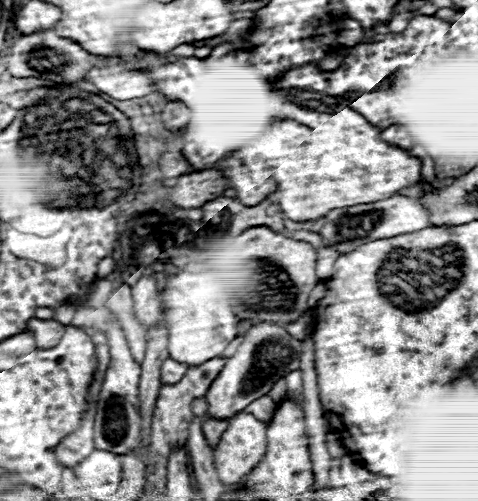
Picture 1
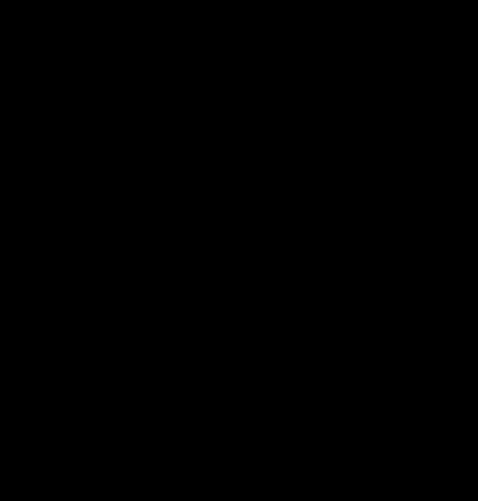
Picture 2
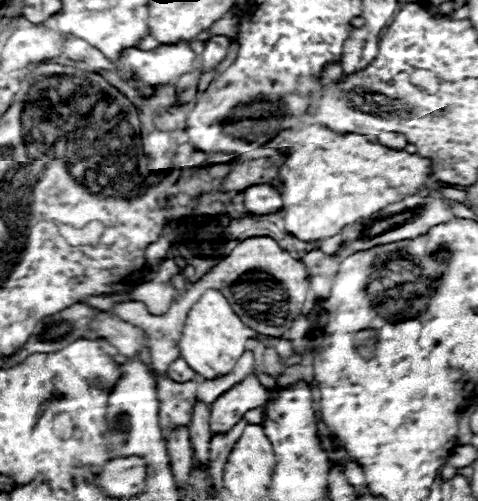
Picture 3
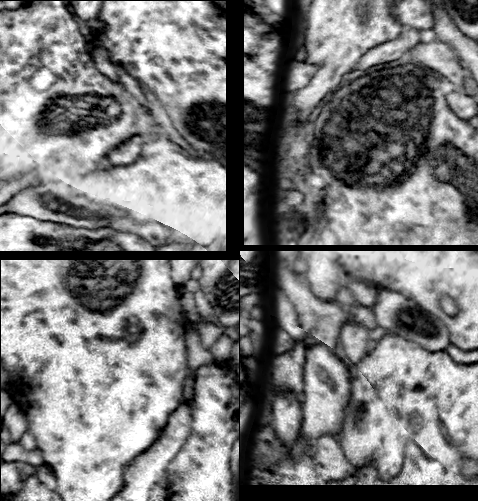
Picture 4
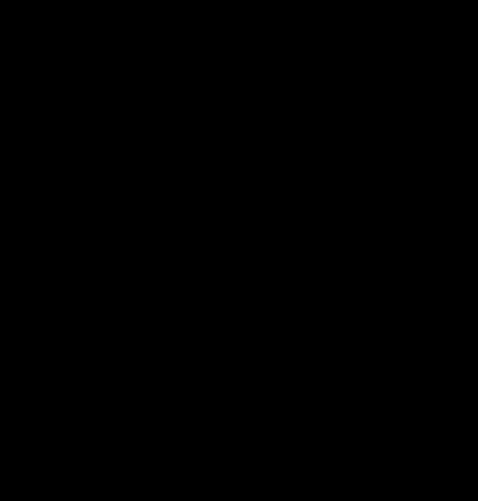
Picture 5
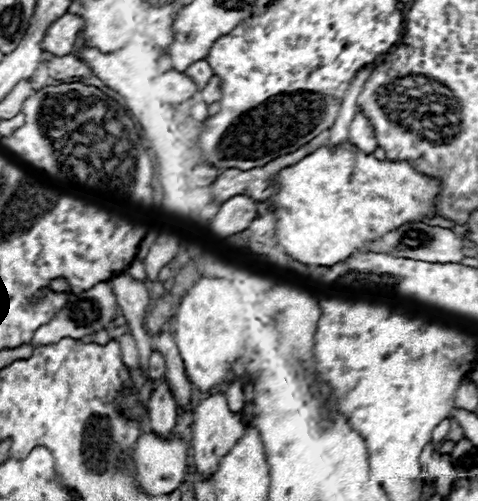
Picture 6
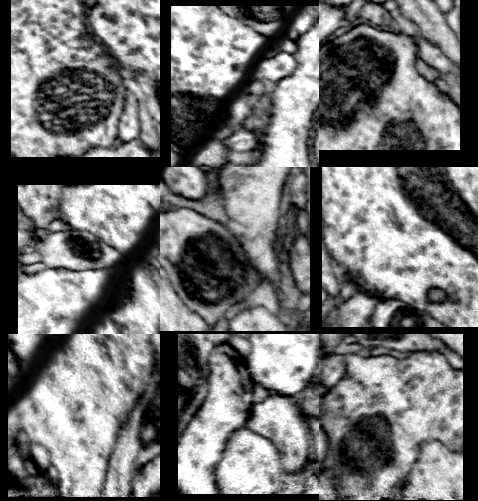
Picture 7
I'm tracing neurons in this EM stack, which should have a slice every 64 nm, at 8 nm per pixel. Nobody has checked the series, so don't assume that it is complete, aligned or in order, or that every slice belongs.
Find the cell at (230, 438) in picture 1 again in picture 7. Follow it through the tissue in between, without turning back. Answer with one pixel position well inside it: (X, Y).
(249, 475)

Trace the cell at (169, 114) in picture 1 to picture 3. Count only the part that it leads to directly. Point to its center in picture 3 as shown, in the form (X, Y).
(187, 86)

